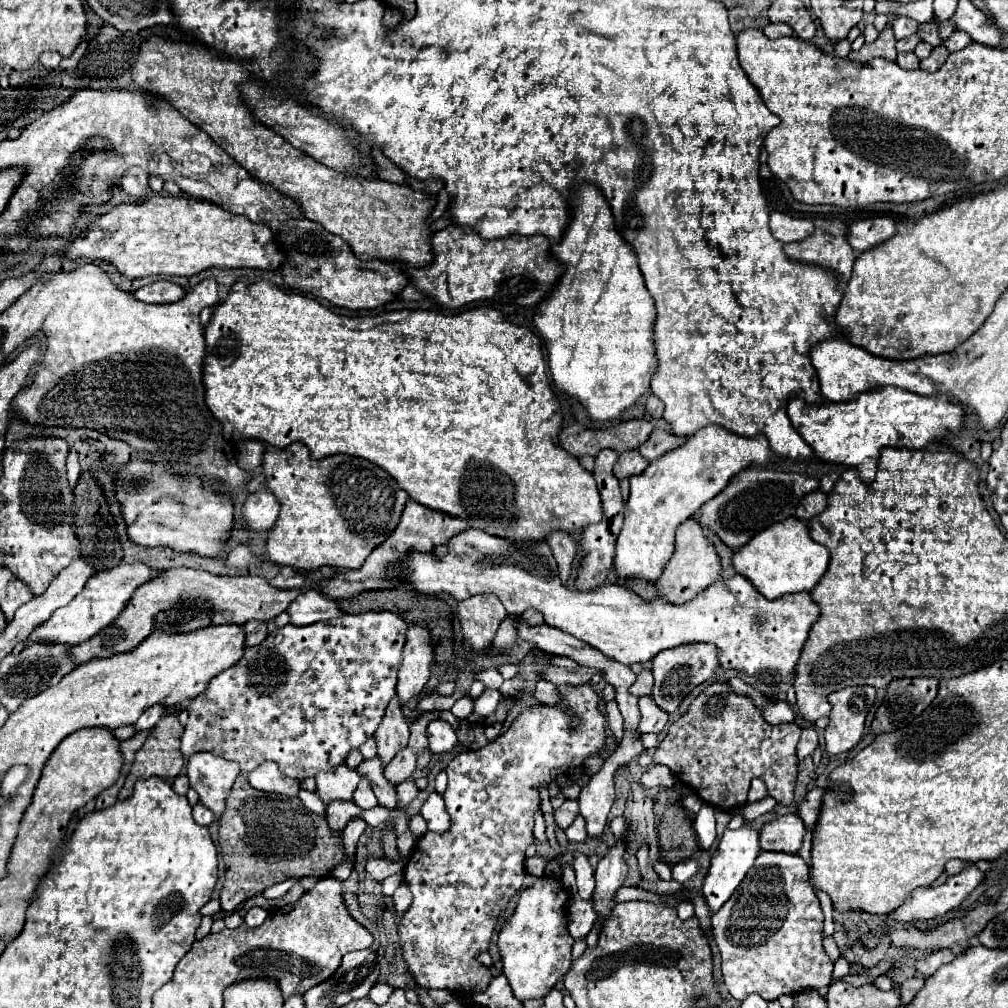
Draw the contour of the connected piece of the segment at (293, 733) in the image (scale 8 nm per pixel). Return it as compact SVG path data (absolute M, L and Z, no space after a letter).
M363 612L363 614L343 614L335 620L323 620L315 622L309 626L293 626L287 624L285 628L277 628L273 634L267 636L267 640L261 646L251 646L247 648L243 660L235 664L235 668L229 668L227 672L221 672L215 676L215 680L209 682L207 690L199 694L195 700L189 702L189 720L185 724L185 734L181 738L181 752L185 758L189 758L195 752L213 752L219 754L227 760L233 760L241 766L241 772L247 774L251 768L257 768L257 764L265 760L277 762L279 770L295 780L305 780L313 778L319 772L327 772L335 768L339 762L345 762L345 756L349 750L359 748L369 736L375 734L377 726L381 724L381 718L385 714L387 704L395 696L395 684L397 684L397 672L401 664L401 650L405 644L405 632L407 632L407 622L397 614L397 612Z

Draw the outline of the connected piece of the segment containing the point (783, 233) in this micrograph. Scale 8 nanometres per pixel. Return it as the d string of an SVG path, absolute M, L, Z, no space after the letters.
M783 212L771 214L771 232L773 236L787 244L787 242L801 242L813 234L813 222L807 218L793 218Z

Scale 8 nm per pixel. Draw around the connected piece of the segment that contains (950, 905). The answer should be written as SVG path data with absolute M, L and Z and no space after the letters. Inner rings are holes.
M969 864L961 874L947 878L947 882L937 886L937 888L917 888L895 912L889 914L887 922L913 924L913 922L925 922L925 920L933 920L937 916L943 916L943 914L951 912L953 908L957 908L979 886L981 880L983 880L983 872L979 872L975 864Z

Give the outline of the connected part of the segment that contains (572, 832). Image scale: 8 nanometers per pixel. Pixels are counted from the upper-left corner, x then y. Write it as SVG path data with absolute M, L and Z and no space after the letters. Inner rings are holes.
M577 816L577 820L565 830L569 842L583 842L587 838L587 832L585 832L585 820L583 816Z

